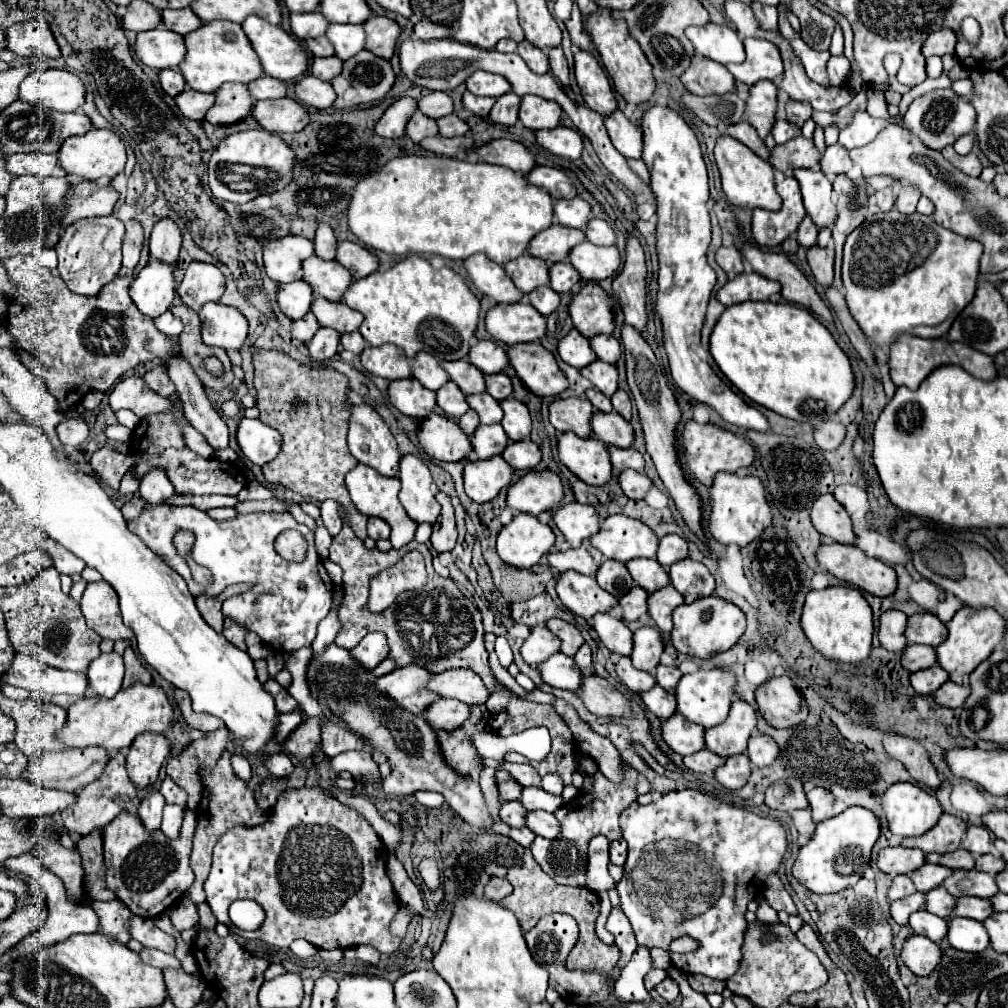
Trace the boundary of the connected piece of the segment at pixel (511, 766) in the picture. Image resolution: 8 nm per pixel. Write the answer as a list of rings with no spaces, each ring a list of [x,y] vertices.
[[[500,761],[500,769],[508,771],[508,775],[512,775],[512,779],[516,783],[520,783],[522,787],[526,787],[526,785],[540,787],[540,775],[536,773],[536,769],[532,765],[518,765],[518,763]]]

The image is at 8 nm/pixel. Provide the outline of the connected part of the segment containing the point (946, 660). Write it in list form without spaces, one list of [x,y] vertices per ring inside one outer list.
[[[962,607],[948,623],[946,623],[948,639],[936,647],[938,665],[950,675],[952,683],[968,683],[968,675],[994,651],[996,643],[1004,633],[1004,619],[994,609],[970,609]]]

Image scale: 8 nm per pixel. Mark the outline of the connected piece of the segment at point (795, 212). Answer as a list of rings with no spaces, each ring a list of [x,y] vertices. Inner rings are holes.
[[[786,175],[782,183],[776,185],[778,195],[784,205],[780,211],[764,211],[754,209],[752,213],[752,239],[760,247],[776,247],[784,239],[788,239],[800,227],[800,221],[806,217],[800,185],[794,175]]]

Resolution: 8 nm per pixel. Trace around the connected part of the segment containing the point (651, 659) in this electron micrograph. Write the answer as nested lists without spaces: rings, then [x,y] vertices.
[[[642,627],[634,631],[634,649],[632,649],[630,659],[636,669],[654,671],[662,651],[664,651],[664,643],[658,629]]]

